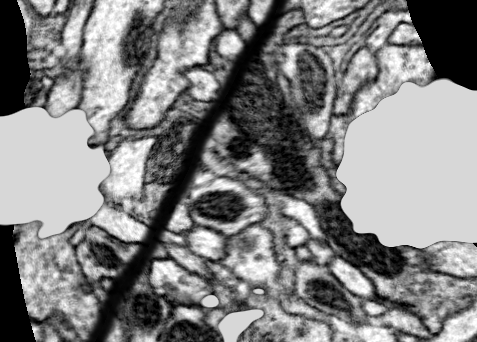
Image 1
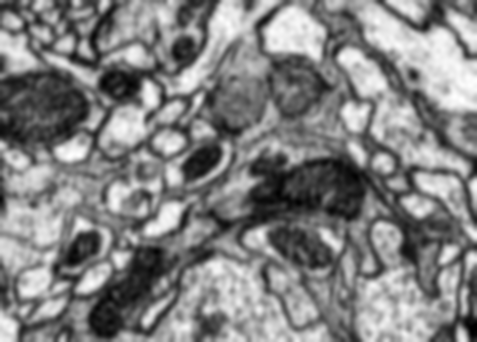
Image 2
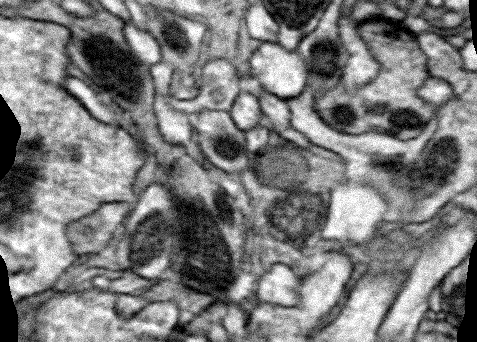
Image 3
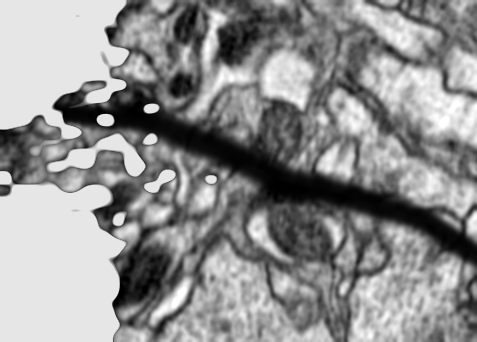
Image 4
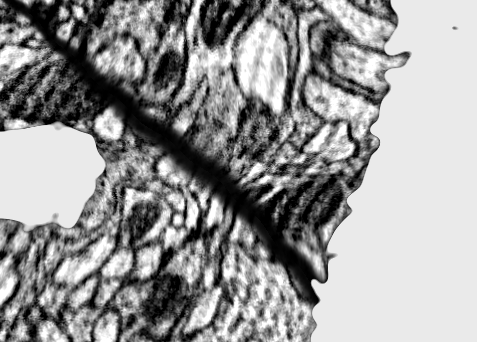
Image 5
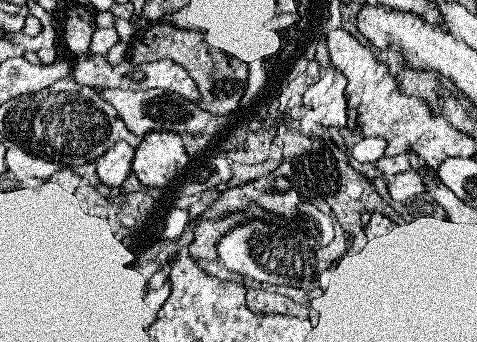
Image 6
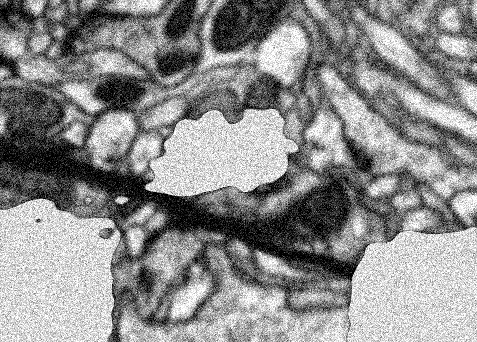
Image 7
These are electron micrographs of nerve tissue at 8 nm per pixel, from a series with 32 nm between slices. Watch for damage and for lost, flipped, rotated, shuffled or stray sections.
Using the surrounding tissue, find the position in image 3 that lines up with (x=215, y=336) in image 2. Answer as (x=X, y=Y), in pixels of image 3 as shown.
(x=59, y=153)

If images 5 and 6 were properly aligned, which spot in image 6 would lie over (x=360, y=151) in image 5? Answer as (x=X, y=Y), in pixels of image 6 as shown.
(x=347, y=123)

